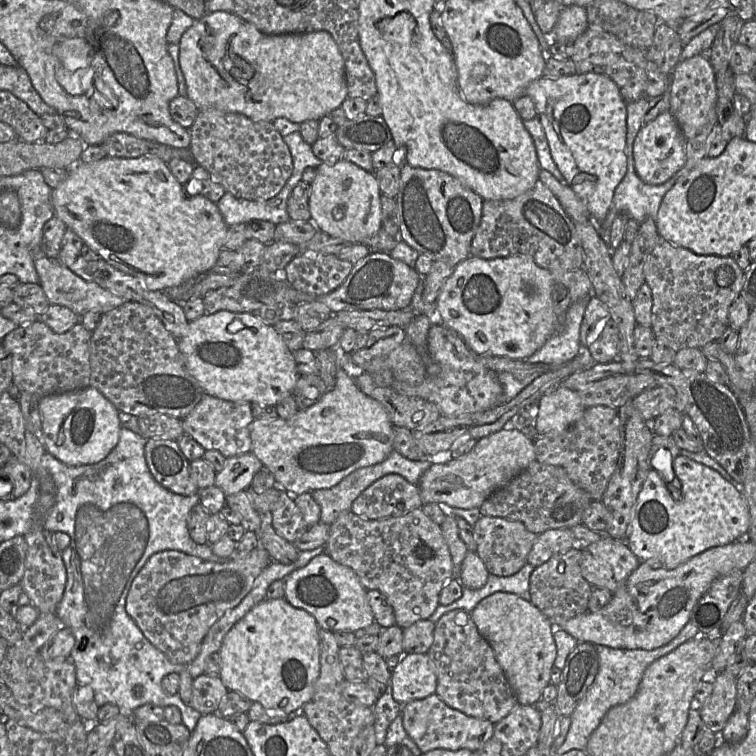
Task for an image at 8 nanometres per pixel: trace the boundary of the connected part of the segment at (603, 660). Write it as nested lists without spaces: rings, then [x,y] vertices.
[[[689,621],[671,642],[653,650],[616,649],[604,645],[595,645],[599,656],[598,673],[584,698],[570,715],[571,724],[565,740],[554,751],[554,754],[562,755],[574,749],[585,751],[590,735],[599,726],[606,713],[612,707],[625,704],[634,697],[648,666],[672,652],[684,642],[700,635],[699,628],[693,622]]]

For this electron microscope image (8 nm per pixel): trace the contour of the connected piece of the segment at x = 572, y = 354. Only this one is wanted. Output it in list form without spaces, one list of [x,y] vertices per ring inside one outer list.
[[[590,298],[574,303],[558,331],[546,343],[525,361],[562,365],[574,359],[581,350],[580,329]]]

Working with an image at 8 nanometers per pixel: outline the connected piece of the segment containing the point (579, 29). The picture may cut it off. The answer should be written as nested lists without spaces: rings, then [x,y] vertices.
[[[568,5],[568,6],[565,6],[564,8],[562,8],[562,10],[559,14],[559,17],[558,17],[558,21],[557,21],[553,31],[551,33],[546,33],[546,34],[551,34],[553,36],[553,38],[555,39],[555,41],[558,41],[565,45],[570,45],[581,34],[583,34],[587,30],[588,27],[589,27],[589,22],[588,22],[586,7],[578,6],[578,5]]]

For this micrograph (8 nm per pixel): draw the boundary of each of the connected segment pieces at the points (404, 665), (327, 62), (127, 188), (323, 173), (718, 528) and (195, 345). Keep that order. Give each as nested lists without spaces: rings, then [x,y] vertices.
[[[427,653],[407,654],[392,671],[392,694],[395,701],[406,704],[436,693],[437,673]]]
[[[207,12],[188,28],[179,42],[179,61],[187,97],[199,110],[216,108],[240,113],[254,122],[283,117],[295,123],[320,120],[348,98],[345,62],[336,41],[324,30],[309,33],[265,34],[234,12]]]
[[[143,155],[137,158],[105,157],[93,163],[78,161],[68,168],[65,180],[53,189],[51,200],[54,215],[61,219],[67,228],[74,231],[87,246],[98,253],[101,259],[121,272],[139,279],[148,290],[152,291],[163,291],[166,288],[179,286],[200,274],[208,273],[215,265],[227,235],[228,226],[225,224],[216,203],[201,195],[192,198],[187,197],[183,185],[171,173],[168,164],[156,156]]]
[[[341,159],[334,164],[322,162],[310,184],[309,211],[319,231],[348,242],[360,243],[374,236],[382,228],[381,192],[372,172]]]
[[[678,455],[673,478],[662,478],[651,468],[639,492],[627,544],[642,562],[653,561],[672,570],[713,547],[723,546],[749,532],[750,513],[746,498],[716,470]]]
[[[226,310],[204,313],[189,322],[187,333],[178,339],[178,346],[186,369],[200,384],[204,394],[223,400],[276,406],[284,398],[292,396],[299,377],[293,354],[283,338],[272,325],[248,313]]]

